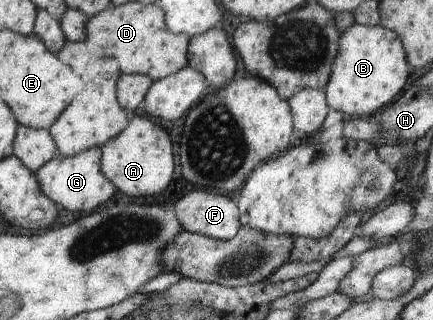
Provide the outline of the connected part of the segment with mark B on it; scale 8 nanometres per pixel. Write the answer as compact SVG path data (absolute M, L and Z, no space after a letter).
M354 22L342 32L329 83L323 89L328 107L344 115L375 115L392 104L406 85L412 71L408 62L406 49L394 30Z

